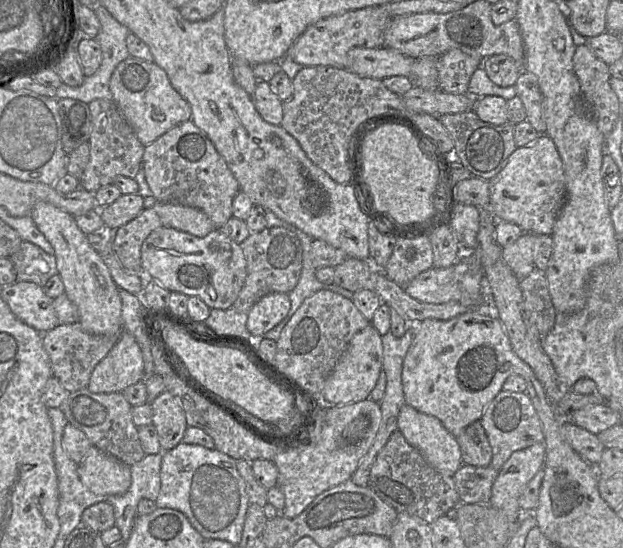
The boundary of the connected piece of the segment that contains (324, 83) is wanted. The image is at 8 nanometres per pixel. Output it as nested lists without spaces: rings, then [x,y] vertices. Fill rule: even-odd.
[[[311,66],[303,67],[292,80],[292,95],[283,102],[283,119],[280,125],[298,141],[307,157],[316,166],[325,171],[336,183],[348,184],[351,135],[360,122],[382,113],[402,113],[410,116],[418,114],[410,112],[402,96],[388,90],[381,80],[359,76],[346,68]]]

